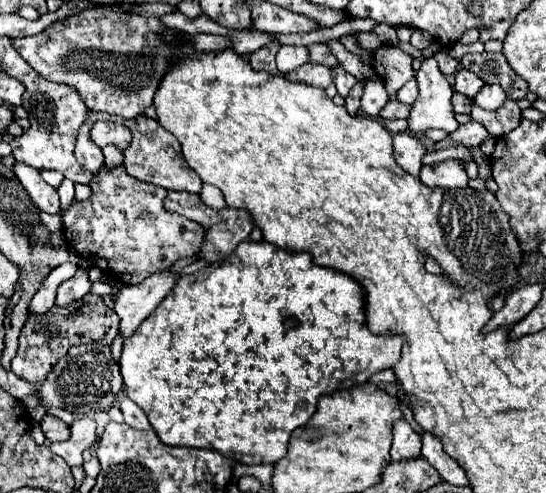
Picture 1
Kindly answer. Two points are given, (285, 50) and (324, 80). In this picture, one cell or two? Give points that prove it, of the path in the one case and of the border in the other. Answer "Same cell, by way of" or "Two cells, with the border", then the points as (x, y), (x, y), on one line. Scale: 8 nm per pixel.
Two cells, with the border (285, 74), (285, 72), (293, 71), (294, 69), (297, 69), (298, 67), (301, 67), (303, 64), (309, 62)

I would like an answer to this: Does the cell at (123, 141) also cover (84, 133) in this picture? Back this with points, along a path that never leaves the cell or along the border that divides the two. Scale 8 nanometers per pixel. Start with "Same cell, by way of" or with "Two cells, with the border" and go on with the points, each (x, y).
Two cells, with the border (102, 148), (98, 147), (90, 139), (92, 127), (101, 120), (120, 121)

